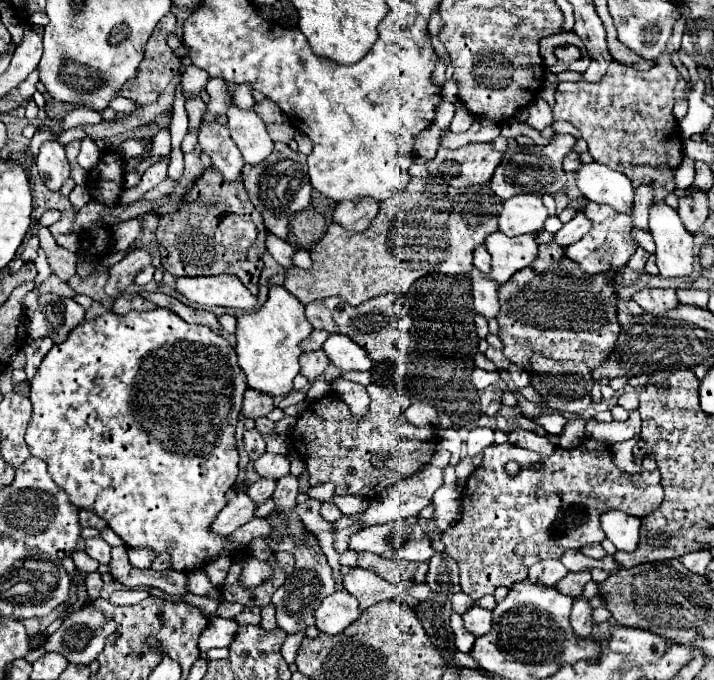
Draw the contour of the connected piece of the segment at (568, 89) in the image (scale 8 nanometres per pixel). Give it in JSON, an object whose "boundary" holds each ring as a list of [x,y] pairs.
{"boundary":[[[680,16],[668,52],[656,60],[656,68],[650,72],[638,72],[622,64],[610,66],[604,80],[596,84],[584,80],[560,82],[552,108],[556,120],[568,120],[580,130],[596,162],[624,172],[636,186],[652,184],[658,192],[658,200],[664,200],[664,196],[674,190],[674,170],[682,162],[682,138],[678,136],[680,130],[672,114],[678,70],[670,54],[680,48],[684,28],[686,20]]]}

